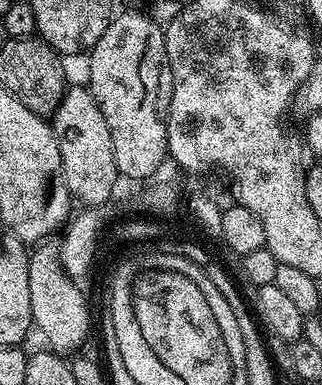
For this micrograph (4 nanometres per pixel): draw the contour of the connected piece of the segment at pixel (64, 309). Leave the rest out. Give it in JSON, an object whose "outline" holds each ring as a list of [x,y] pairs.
{"outline":[[[55,236],[45,237],[31,246],[28,253],[30,275],[30,311],[35,328],[44,332],[47,348],[53,353],[72,355],[88,337],[88,301],[77,282],[62,267],[60,242]]]}

